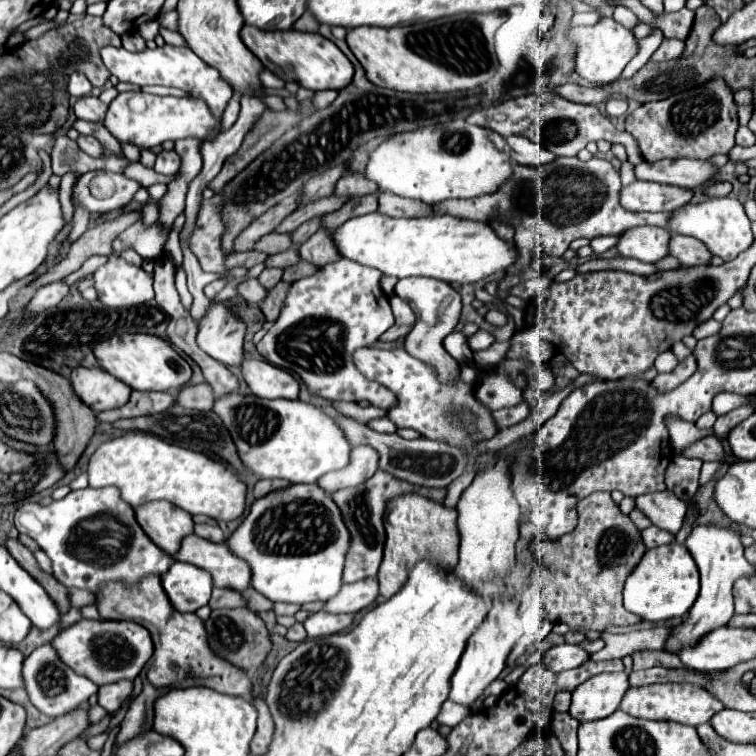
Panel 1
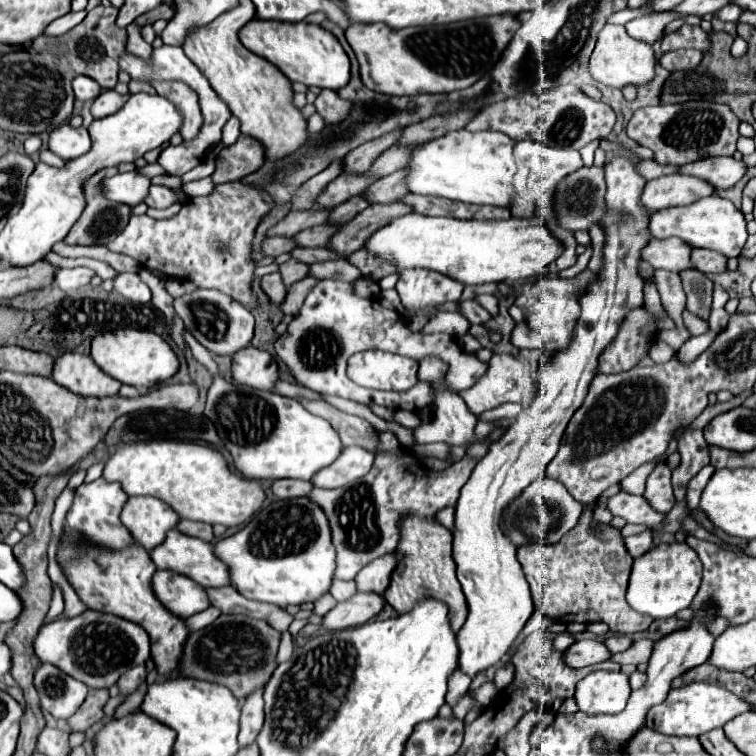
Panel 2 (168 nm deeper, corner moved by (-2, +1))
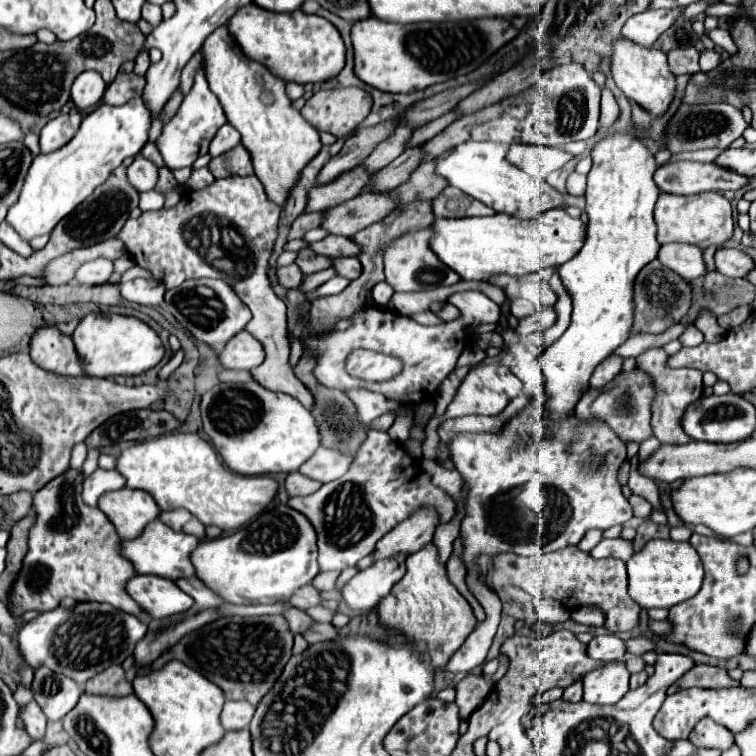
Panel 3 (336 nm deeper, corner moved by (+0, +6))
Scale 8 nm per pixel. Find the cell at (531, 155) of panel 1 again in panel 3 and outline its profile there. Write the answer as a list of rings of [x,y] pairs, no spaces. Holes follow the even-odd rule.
[[[513,143],[507,151],[507,161],[517,165],[531,177],[545,179],[549,173],[561,169],[573,155],[561,151],[559,147],[539,147],[539,145],[521,145]]]

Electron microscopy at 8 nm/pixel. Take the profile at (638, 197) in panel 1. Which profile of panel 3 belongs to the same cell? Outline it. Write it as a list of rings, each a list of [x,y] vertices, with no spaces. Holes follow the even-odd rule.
[[[675,161],[655,171],[655,183],[665,193],[695,195],[701,191],[737,191],[749,183],[749,177],[717,163]]]

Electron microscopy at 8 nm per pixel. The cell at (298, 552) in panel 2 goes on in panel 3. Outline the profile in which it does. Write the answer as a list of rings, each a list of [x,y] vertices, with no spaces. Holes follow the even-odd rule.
[[[279,505],[231,535],[201,541],[193,551],[193,565],[197,565],[197,579],[205,581],[227,603],[237,603],[239,598],[252,604],[289,601],[295,589],[311,583],[319,573],[317,535],[299,511]]]

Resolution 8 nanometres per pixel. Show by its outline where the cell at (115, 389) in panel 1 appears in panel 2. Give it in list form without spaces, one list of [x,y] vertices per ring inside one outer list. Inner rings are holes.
[[[67,352],[55,360],[51,378],[79,396],[107,398],[117,396],[121,388],[119,380],[107,376],[89,356],[77,352]]]

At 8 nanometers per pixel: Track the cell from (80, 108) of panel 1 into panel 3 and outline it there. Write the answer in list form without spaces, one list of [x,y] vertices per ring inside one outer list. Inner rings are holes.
[[[119,73],[115,77],[115,81],[107,87],[103,99],[109,105],[123,105],[131,97],[141,95],[143,93],[143,87],[145,87],[145,79],[141,75],[135,75],[135,73]]]

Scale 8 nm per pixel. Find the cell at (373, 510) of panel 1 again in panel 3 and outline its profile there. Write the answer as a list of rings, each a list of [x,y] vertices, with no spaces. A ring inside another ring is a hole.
[[[369,429],[367,441],[361,445],[353,465],[343,477],[325,483],[309,497],[289,499],[289,507],[301,511],[317,533],[321,571],[341,571],[357,565],[359,559],[373,553],[385,533],[423,505],[433,505],[441,515],[441,523],[449,523],[455,515],[453,499],[443,489],[435,487],[425,471],[415,467],[415,459],[411,459],[399,443],[391,441],[385,431],[375,429]]]

